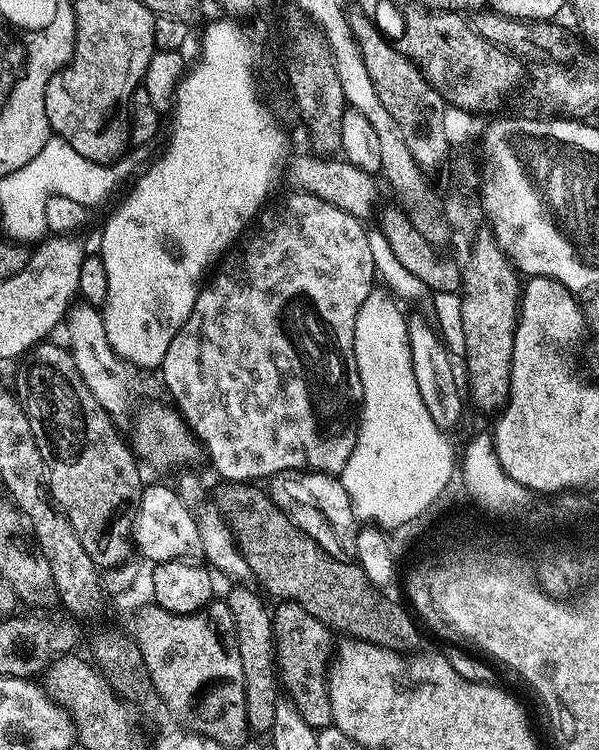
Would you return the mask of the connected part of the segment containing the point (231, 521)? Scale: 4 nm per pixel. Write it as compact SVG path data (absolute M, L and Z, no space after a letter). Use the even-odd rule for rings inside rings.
M224 482L219 485L220 500L218 507L224 514L225 520L232 527L233 535L240 545L240 552L252 571L251 579L257 580L277 601L298 602L306 614L314 614L318 622L322 622L333 633L346 636L349 641L360 641L373 644L379 648L389 648L391 652L412 654L417 649L412 645L412 631L417 627L417 621L408 617L404 608L399 608L392 600L379 596L359 567L347 564L344 560L335 560L334 555L324 551L315 540L301 533L287 518L272 504L269 495L259 492L259 487L248 482Z

